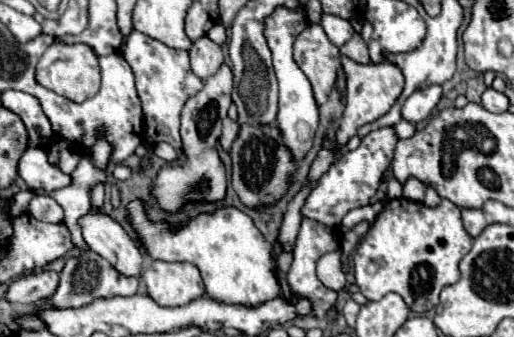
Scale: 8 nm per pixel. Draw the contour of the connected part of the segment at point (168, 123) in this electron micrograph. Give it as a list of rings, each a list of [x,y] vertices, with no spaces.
[[[132,32],[122,46],[122,56],[130,64],[136,76],[136,90],[142,100],[144,118],[148,124],[146,138],[154,142],[168,142],[176,150],[182,150],[180,138],[180,112],[190,96],[194,96],[202,88],[202,80],[190,70],[190,58],[186,50],[174,50],[166,44],[142,34]]]

